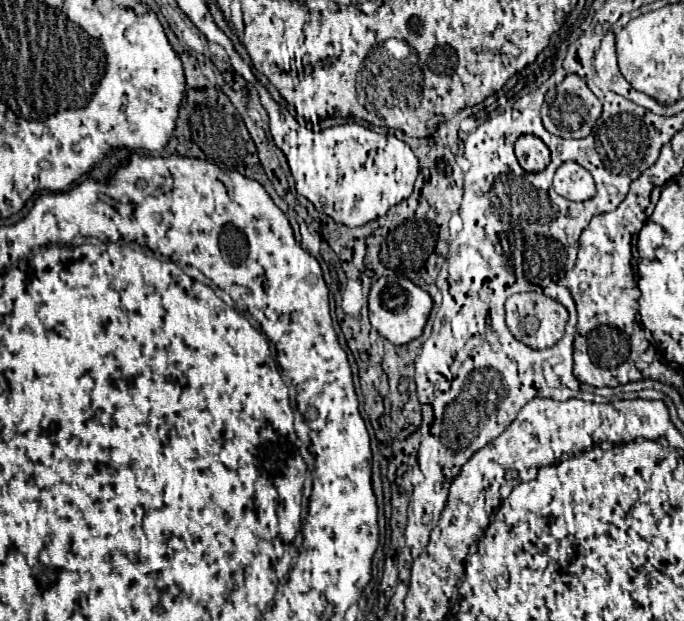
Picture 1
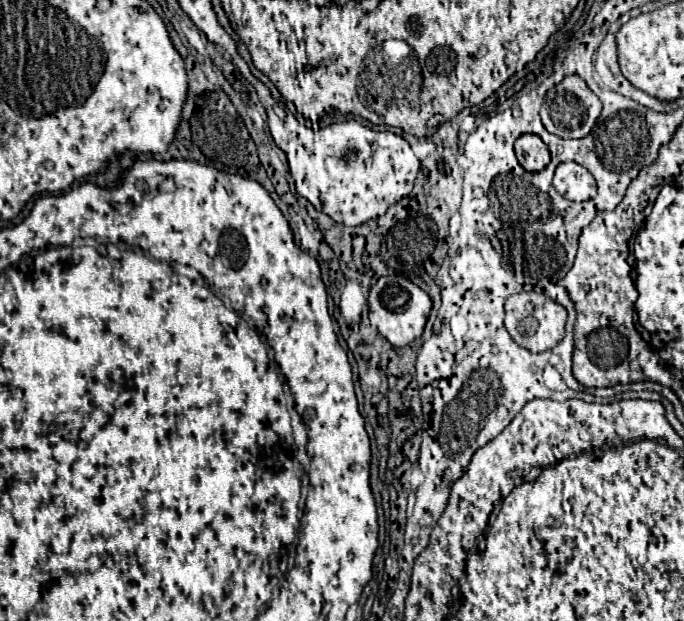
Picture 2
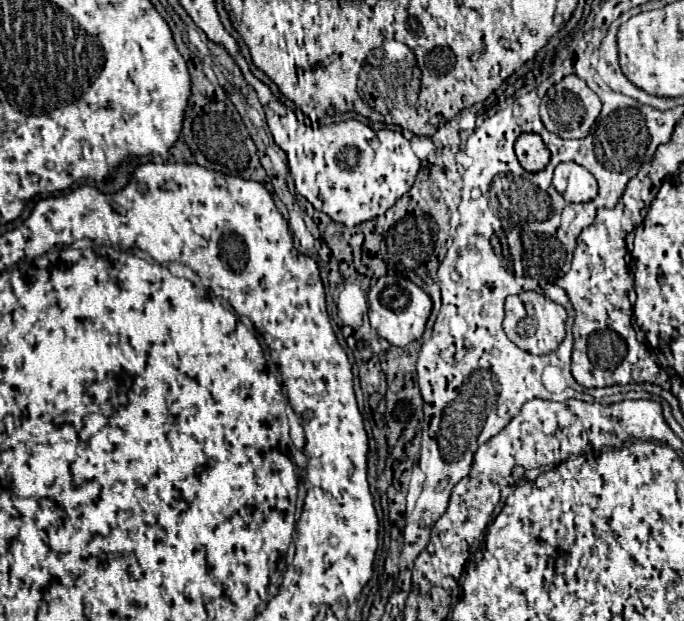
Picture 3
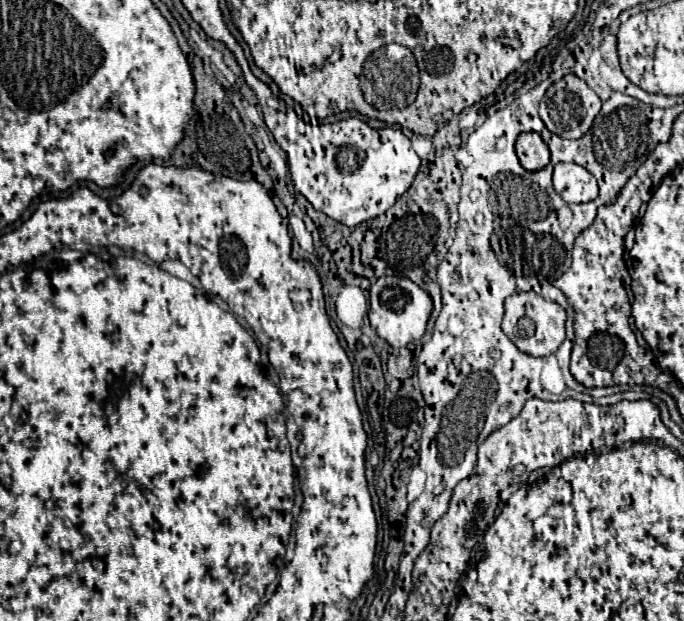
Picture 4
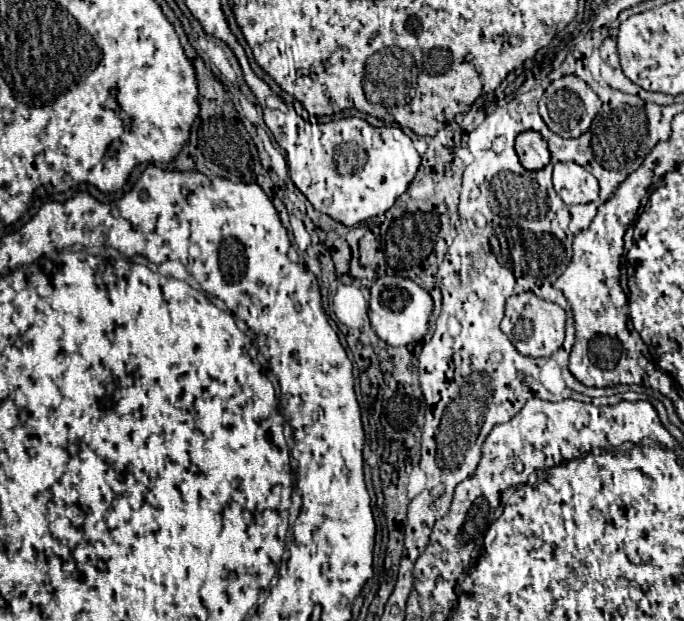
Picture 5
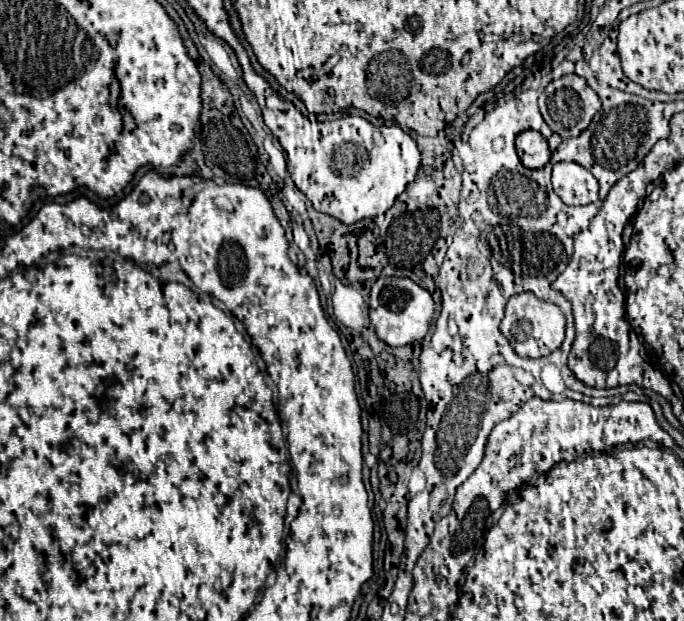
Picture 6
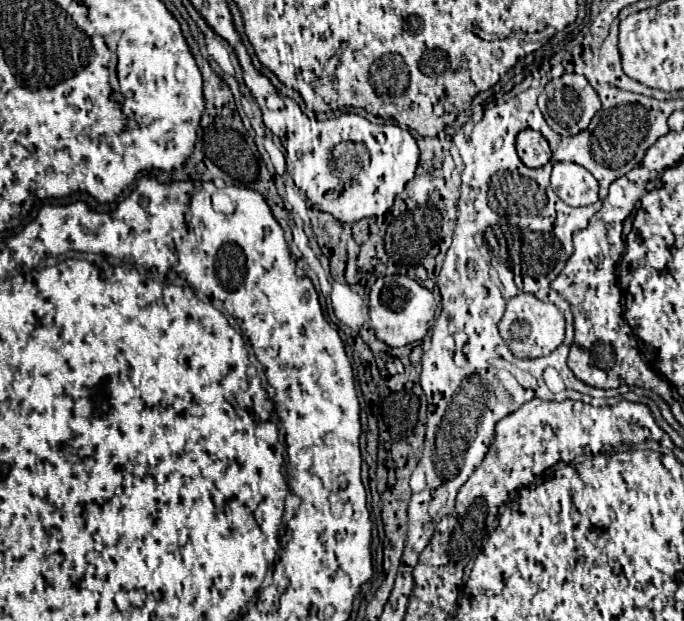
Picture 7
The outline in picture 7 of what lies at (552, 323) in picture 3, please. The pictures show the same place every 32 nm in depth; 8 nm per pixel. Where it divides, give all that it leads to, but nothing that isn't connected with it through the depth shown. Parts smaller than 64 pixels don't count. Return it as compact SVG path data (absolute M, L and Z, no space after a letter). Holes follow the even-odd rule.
M518 294L510 298L504 318L498 324L500 336L510 346L512 354L518 358L540 358L548 356L552 350L556 350L564 340L564 316L562 312L548 302L538 300L534 294Z

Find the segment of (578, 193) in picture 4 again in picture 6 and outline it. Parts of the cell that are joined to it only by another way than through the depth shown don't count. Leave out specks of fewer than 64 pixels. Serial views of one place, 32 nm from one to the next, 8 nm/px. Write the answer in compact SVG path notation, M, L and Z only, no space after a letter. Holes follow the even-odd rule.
M576 162L554 164L552 186L568 206L598 202L598 180Z

